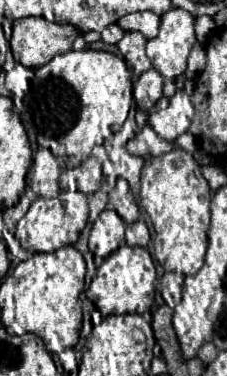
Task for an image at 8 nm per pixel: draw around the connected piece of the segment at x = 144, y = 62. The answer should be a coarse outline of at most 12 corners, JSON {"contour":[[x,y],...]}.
{"contour":[[127,31],[117,43],[135,75],[151,67],[145,55],[147,39]]}

